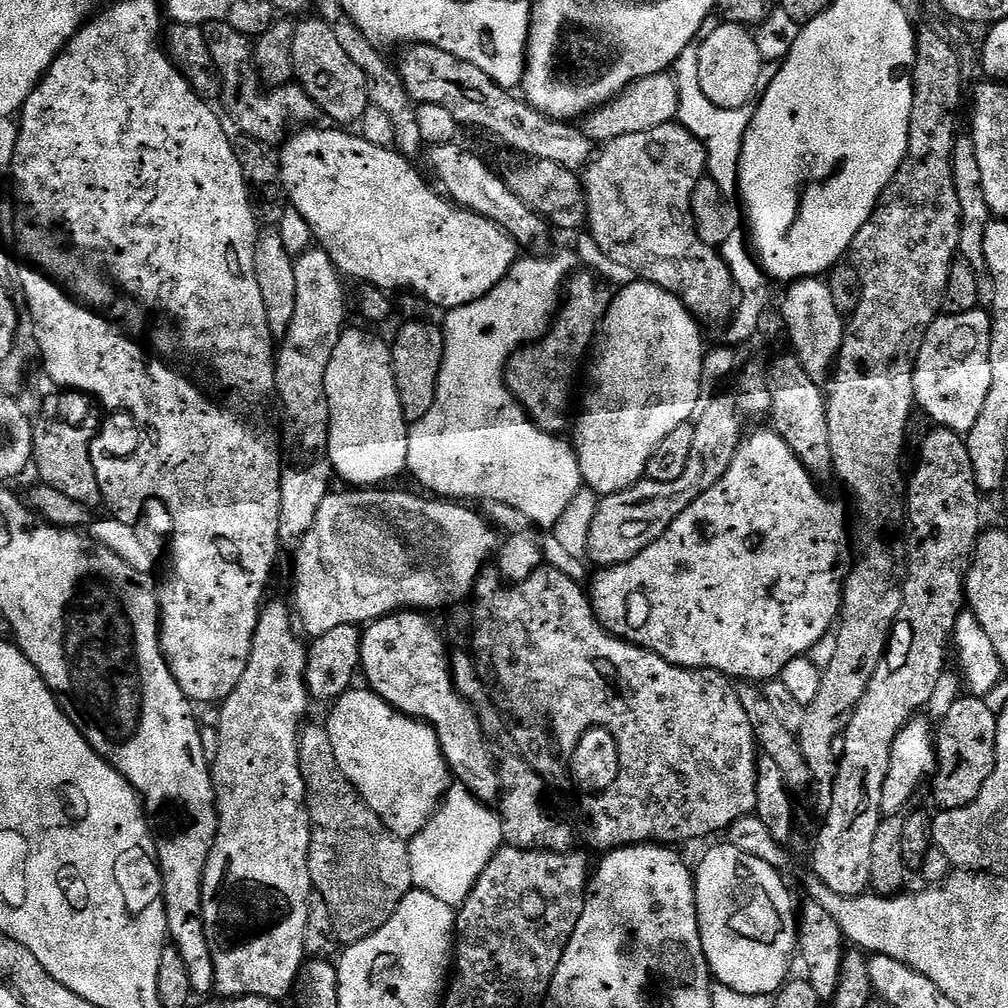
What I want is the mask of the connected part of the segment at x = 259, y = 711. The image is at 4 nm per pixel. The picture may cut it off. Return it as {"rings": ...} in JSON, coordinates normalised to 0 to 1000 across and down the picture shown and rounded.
{"rings":[[[268,595],[259,602],[256,621],[250,634],[248,653],[244,657],[244,665],[240,665],[240,673],[236,673],[236,681],[232,681],[232,685],[217,699],[219,706],[218,743],[215,752],[208,757],[210,783],[214,785],[214,830],[202,860],[198,906],[204,923],[204,938],[208,938],[208,950],[212,954],[213,983],[222,990],[262,988],[265,992],[278,994],[281,993],[280,990],[285,984],[287,987],[293,981],[298,962],[304,955],[302,928],[304,927],[306,896],[312,889],[310,872],[306,862],[306,844],[310,834],[310,820],[306,811],[306,799],[302,789],[302,773],[298,763],[298,727],[300,719],[303,717],[302,709],[306,706],[308,691],[303,675],[306,643],[292,622],[291,604],[283,596],[282,600],[278,595]]]}

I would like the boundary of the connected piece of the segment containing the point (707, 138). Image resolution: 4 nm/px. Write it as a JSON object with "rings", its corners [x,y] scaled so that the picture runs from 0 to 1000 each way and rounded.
{"rings":[[[689,47],[677,50],[677,54],[671,59],[669,64],[671,84],[675,90],[675,108],[671,119],[688,137],[697,141],[702,151],[701,174],[708,181],[712,181],[712,188],[724,196],[731,193],[734,185],[734,154],[736,153],[736,141],[740,129],[746,120],[747,108],[745,106],[720,109],[708,105],[700,93],[696,93],[696,85],[692,85],[692,51]]]}

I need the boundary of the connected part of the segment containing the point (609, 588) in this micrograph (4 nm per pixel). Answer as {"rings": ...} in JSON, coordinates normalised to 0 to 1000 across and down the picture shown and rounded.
{"rings":[[[765,427],[750,429],[747,433],[739,432],[735,436],[720,470],[700,490],[696,490],[667,521],[641,546],[637,546],[620,560],[611,560],[586,572],[585,594],[587,604],[591,607],[595,620],[608,631],[622,635],[624,639],[633,639],[643,647],[653,649],[661,657],[672,659],[675,663],[693,663],[703,667],[712,667],[716,671],[729,673],[734,677],[769,676],[777,663],[786,654],[802,649],[806,642],[817,630],[826,626],[833,610],[833,593],[835,590],[835,567],[829,564],[833,552],[842,551],[843,532],[837,525],[837,508],[825,496],[820,496],[813,488],[811,477],[803,471],[796,458],[786,449],[784,442],[776,438],[772,430]]]}

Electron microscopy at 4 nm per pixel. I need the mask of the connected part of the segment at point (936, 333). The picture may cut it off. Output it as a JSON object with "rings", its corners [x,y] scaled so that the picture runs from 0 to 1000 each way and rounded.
{"rings":[[[975,305],[961,310],[946,310],[930,313],[919,327],[907,367],[907,397],[926,418],[926,422],[941,425],[944,429],[959,431],[970,419],[978,391],[982,391],[982,335],[984,334],[984,315]]]}

